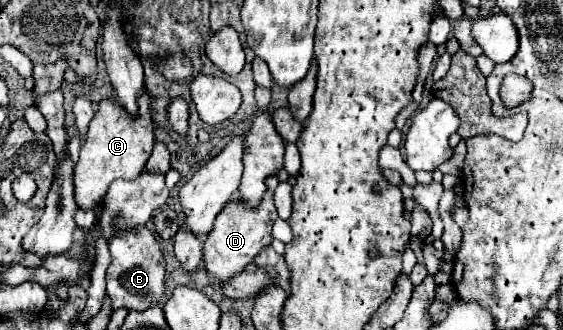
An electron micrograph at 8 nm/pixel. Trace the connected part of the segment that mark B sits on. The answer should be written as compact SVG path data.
M136 227L132 231L116 231L110 237L108 247L110 247L112 263L106 271L106 283L108 283L106 289L108 289L108 295L112 297L112 307L142 311L146 307L162 303L166 261L158 247L158 237L152 231L146 231L146 227Z

